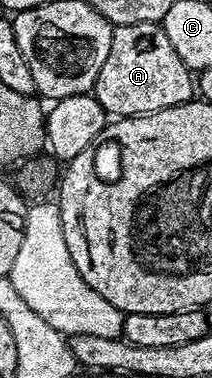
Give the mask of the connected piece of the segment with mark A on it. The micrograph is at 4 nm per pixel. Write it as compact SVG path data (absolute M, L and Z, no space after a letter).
M160 23L123 25L113 29L111 53L107 53L103 69L99 69L91 94L106 116L146 115L190 102L195 95L195 75L183 65L183 57L175 53Z

